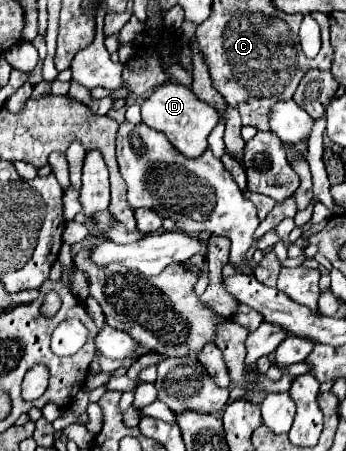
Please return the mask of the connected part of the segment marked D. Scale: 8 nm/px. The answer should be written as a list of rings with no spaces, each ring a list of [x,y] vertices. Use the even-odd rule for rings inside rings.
[[[165,83],[159,85],[149,99],[145,99],[141,103],[141,115],[143,115],[143,123],[155,131],[165,133],[165,137],[171,141],[171,145],[183,153],[185,157],[199,157],[203,155],[203,151],[207,149],[207,137],[211,133],[211,129],[217,125],[219,115],[217,111],[207,105],[205,101],[197,99],[195,93],[179,83]]]

